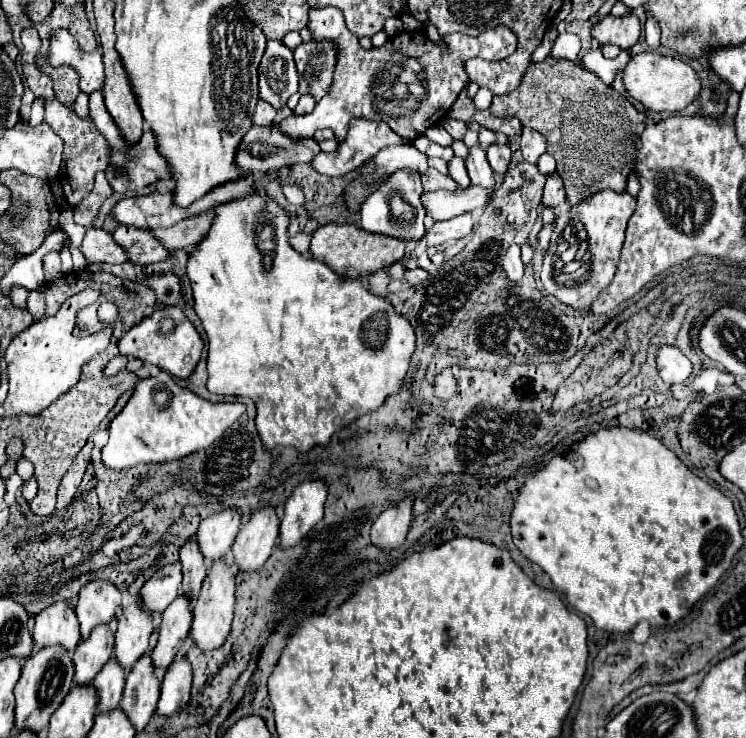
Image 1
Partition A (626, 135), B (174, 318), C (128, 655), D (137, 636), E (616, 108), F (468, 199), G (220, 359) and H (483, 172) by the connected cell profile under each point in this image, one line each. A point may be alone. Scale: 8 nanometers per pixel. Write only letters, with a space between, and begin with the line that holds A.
A E
B
C D
F
G
H

